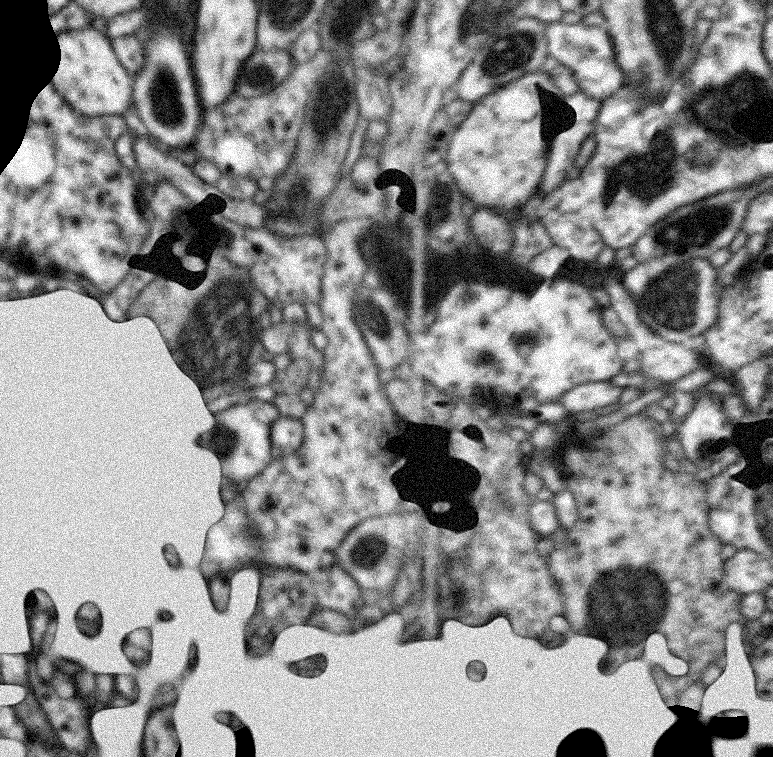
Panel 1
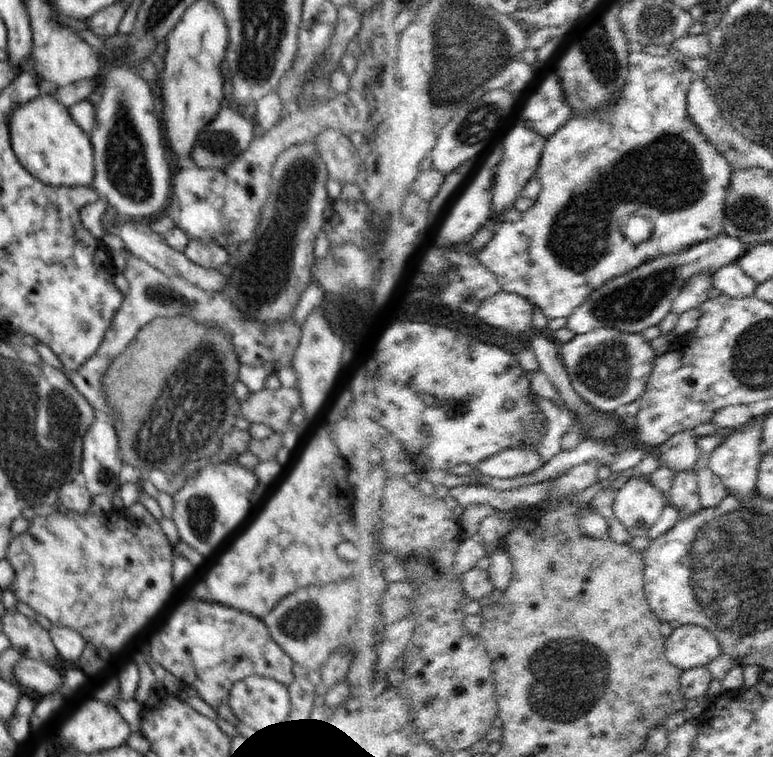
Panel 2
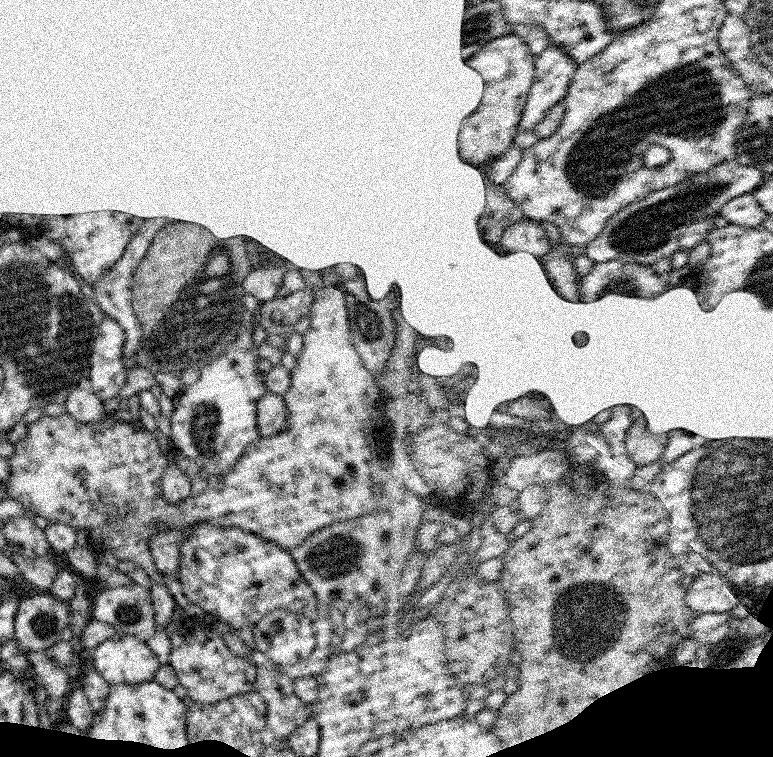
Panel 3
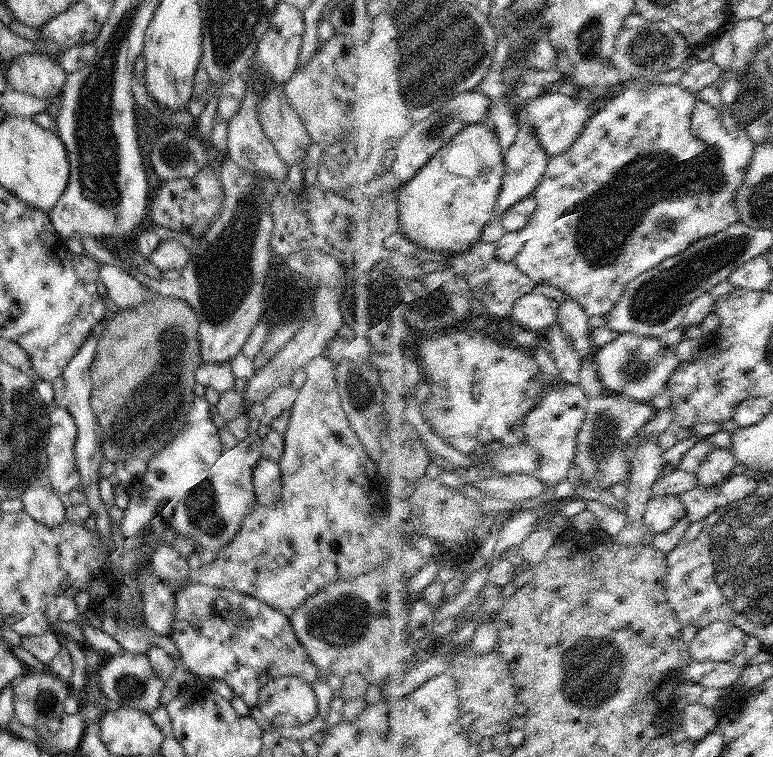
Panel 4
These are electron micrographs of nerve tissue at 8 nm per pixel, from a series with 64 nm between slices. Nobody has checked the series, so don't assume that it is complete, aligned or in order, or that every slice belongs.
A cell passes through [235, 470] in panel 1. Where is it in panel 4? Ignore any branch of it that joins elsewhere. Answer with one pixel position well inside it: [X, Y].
[207, 491]

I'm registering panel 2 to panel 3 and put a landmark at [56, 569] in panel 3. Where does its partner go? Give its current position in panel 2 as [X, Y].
[64, 674]

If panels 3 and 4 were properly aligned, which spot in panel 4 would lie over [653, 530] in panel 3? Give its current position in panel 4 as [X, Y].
[653, 579]

